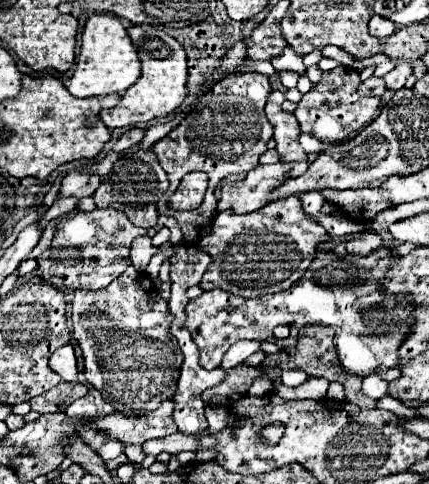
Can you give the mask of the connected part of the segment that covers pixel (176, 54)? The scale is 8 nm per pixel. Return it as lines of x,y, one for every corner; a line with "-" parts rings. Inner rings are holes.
141,25
127,27
127,33
129,33
129,37
131,37
131,41
139,53
139,59
141,59
141,77
135,85
131,85
123,93
117,107
101,109
101,119
109,129
133,127
137,123
165,117
171,111
175,111
187,95
187,89
185,89
187,57
185,57
183,47
163,31
159,31
157,35
149,35

